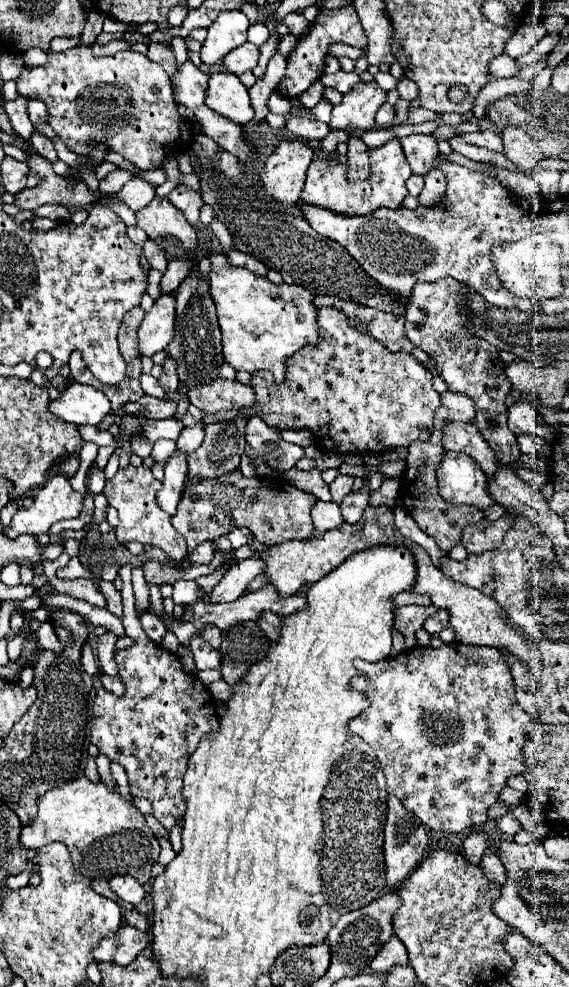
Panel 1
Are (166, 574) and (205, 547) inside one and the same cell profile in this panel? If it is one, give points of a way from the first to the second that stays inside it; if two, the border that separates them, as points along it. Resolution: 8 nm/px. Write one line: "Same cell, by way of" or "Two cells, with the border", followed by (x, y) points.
Two cells, with the border (191, 565), (206, 564), (208, 566), (208, 564), (212, 562), (212, 558), (214, 558), (215, 548)

